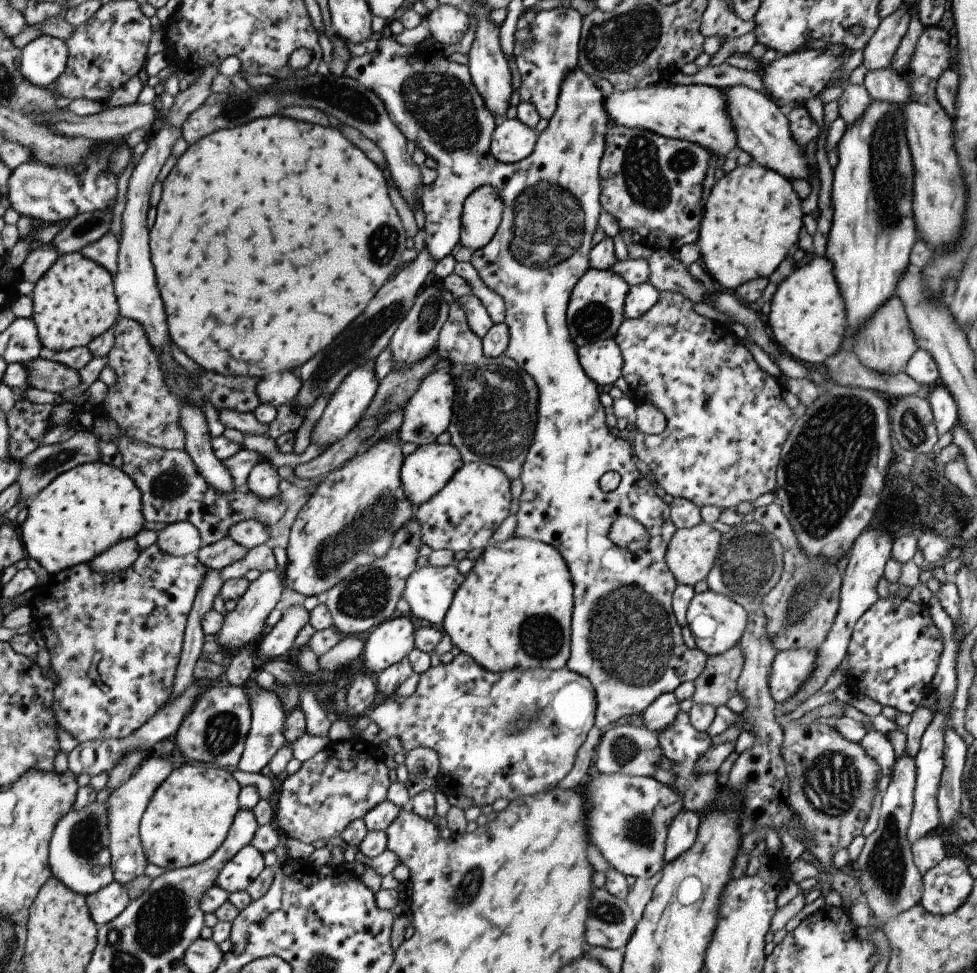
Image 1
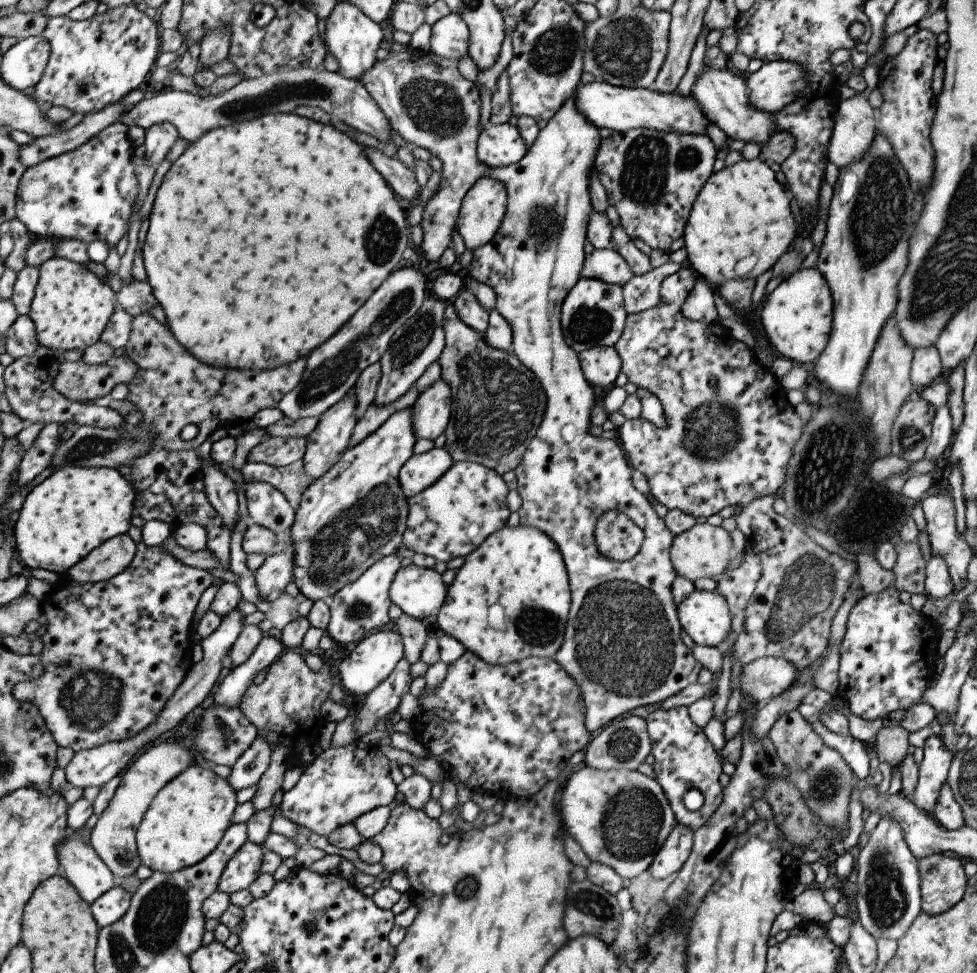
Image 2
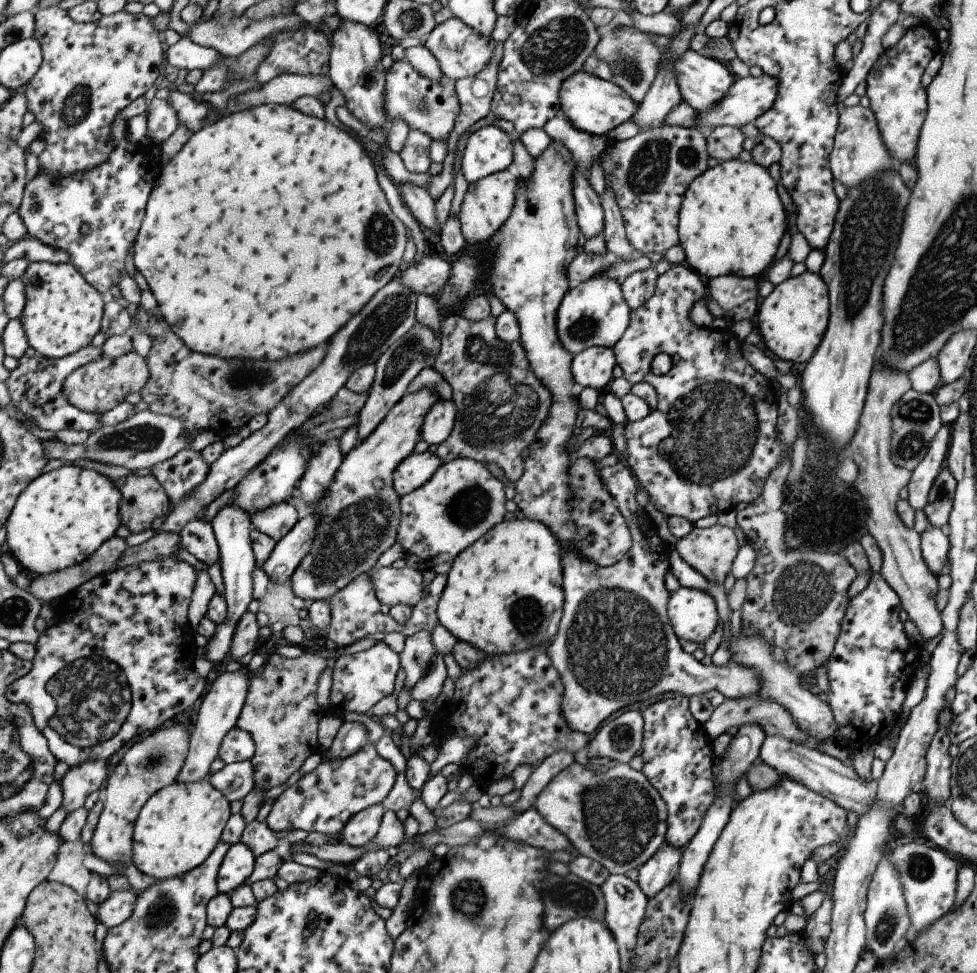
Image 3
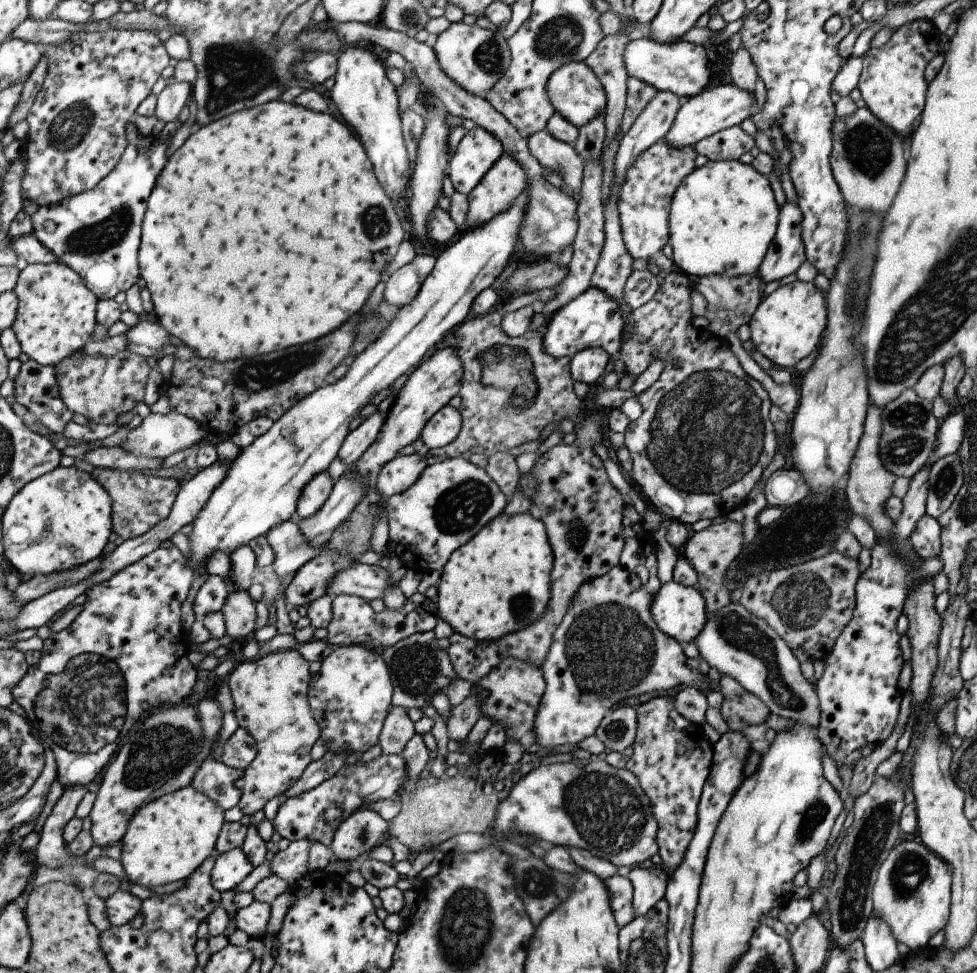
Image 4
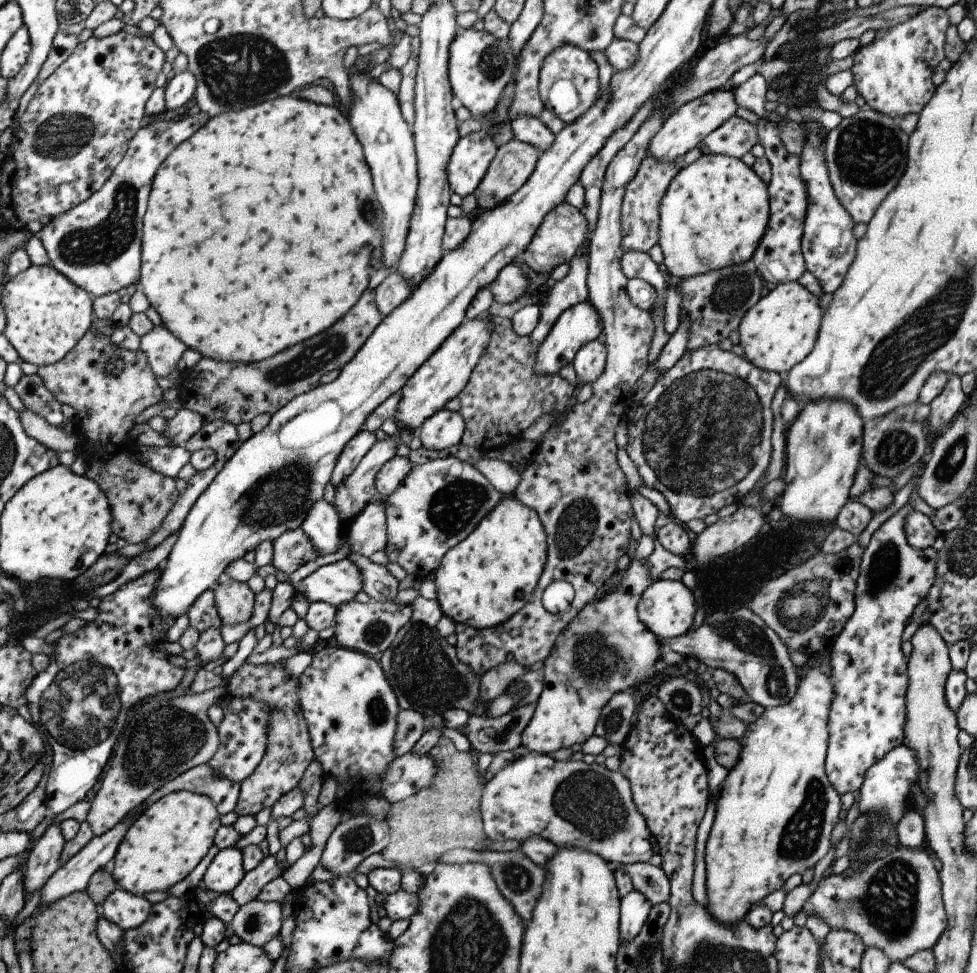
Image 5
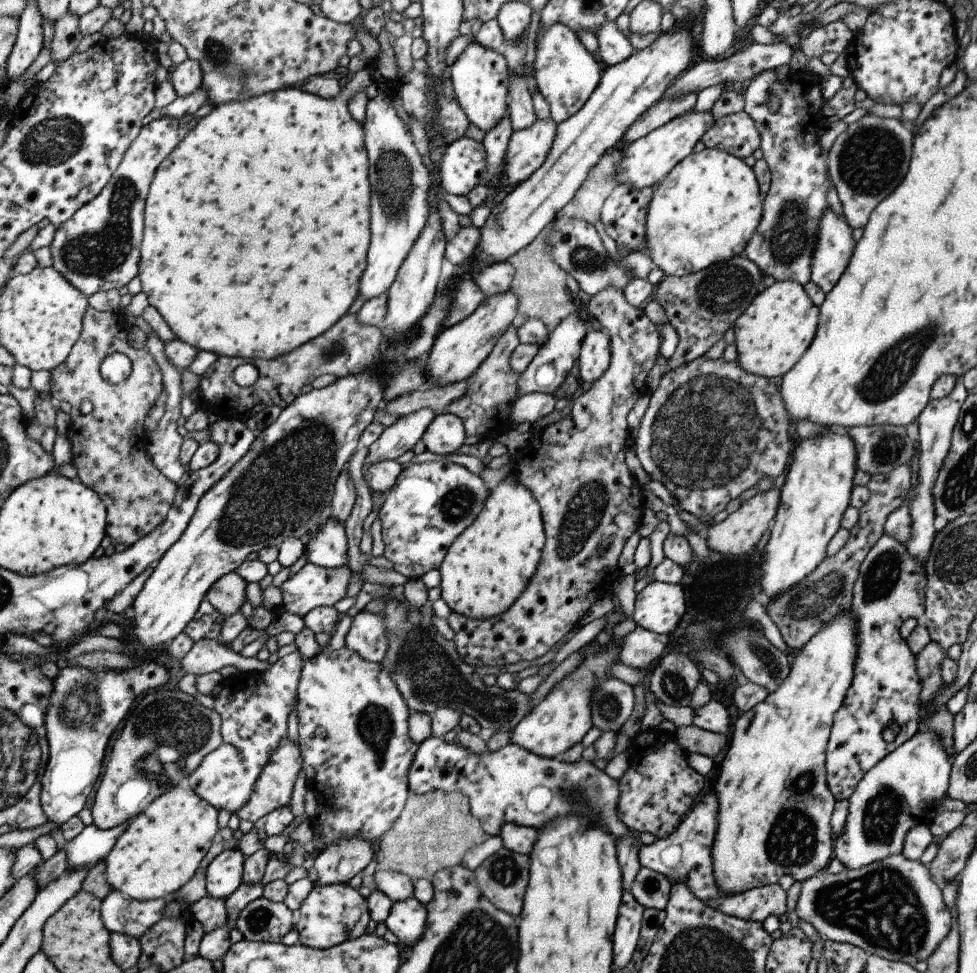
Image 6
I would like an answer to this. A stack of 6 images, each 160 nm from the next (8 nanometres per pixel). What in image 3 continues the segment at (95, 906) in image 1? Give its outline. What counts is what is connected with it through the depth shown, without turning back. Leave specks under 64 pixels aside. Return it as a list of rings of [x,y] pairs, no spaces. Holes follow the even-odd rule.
[[[111,891],[101,906],[96,906],[96,919],[107,928],[118,927],[133,915],[138,896],[133,891]]]

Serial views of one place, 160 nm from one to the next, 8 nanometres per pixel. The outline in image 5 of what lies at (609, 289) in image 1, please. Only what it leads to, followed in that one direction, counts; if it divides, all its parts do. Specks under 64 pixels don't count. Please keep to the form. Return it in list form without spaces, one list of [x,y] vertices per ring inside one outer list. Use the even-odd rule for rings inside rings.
[[[587,300],[581,301],[566,308],[557,317],[553,326],[541,344],[538,344],[533,353],[534,371],[539,375],[555,374],[565,364],[573,360],[575,353],[588,342],[601,337],[602,328],[596,308]]]

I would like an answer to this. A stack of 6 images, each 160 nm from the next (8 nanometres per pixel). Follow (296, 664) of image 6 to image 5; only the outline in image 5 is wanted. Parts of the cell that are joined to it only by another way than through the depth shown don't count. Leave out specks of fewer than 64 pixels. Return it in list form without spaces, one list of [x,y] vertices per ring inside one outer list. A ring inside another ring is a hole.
[[[225,696],[221,704],[223,718],[217,727],[218,747],[209,759],[208,765],[214,770],[215,777],[223,777],[241,784],[260,763],[267,736],[267,719],[270,719],[270,709],[262,701],[251,698]]]

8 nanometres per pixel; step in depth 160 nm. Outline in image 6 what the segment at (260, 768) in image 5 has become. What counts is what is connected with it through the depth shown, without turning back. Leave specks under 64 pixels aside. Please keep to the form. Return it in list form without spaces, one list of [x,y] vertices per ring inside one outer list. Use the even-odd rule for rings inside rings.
[[[285,737],[283,740],[279,740],[279,743],[278,748],[275,748],[275,751],[271,752],[271,756],[269,756],[267,764],[263,766],[259,778],[255,780],[255,786],[251,790],[248,804],[245,804],[243,808],[239,808],[239,812],[235,812],[235,816],[239,818],[239,821],[246,820],[255,823],[259,818],[269,814],[269,812],[276,811],[277,808],[289,807],[295,779],[302,769],[302,760],[299,748],[289,738]]]

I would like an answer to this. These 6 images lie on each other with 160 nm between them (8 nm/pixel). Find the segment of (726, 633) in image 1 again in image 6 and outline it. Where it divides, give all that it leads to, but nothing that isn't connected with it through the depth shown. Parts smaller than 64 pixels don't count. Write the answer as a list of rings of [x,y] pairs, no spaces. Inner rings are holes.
[[[652,581],[636,594],[634,606],[631,618],[636,626],[669,635],[683,617],[683,590],[677,584]]]

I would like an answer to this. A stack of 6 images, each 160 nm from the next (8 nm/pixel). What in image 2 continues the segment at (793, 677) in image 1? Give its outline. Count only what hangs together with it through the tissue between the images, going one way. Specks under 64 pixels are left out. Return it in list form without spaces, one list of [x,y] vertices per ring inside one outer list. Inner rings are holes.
[[[761,657],[742,666],[740,692],[760,705],[791,686],[796,676],[792,662],[781,657]]]

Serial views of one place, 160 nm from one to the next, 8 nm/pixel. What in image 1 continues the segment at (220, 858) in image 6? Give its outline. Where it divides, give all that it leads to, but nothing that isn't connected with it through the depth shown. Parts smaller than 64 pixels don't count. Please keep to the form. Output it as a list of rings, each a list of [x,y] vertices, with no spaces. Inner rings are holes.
[[[245,845],[222,866],[216,884],[228,894],[243,891],[264,866],[262,853]]]

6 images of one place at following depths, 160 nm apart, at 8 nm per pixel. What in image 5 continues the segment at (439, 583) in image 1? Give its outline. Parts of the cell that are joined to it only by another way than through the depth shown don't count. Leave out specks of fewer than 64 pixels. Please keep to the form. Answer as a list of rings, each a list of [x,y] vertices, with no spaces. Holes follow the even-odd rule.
[[[347,558],[317,568],[314,572],[295,585],[295,595],[303,595],[310,603],[323,601],[337,608],[340,604],[353,601],[357,592],[362,590],[360,570]]]

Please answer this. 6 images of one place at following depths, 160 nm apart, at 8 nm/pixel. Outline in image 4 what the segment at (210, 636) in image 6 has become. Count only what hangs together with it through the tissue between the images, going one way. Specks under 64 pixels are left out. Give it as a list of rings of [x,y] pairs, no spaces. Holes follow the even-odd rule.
[[[207,575],[207,579],[198,588],[193,601],[193,612],[201,619],[204,614],[219,611],[229,591],[225,580],[217,575]]]

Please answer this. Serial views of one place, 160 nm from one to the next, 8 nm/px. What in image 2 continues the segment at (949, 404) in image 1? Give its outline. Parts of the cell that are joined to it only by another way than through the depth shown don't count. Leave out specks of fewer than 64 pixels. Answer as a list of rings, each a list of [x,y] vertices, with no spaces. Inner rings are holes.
[[[942,404],[935,409],[930,426],[930,441],[923,459],[936,463],[935,460],[945,452],[945,448],[952,442],[951,433],[949,409],[946,404]]]

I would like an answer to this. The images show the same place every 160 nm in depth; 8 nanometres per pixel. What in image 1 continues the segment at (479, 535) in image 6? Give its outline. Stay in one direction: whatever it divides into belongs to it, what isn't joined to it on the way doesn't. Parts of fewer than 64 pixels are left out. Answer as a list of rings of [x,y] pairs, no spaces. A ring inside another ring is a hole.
[[[509,537],[501,543],[490,542],[484,552],[474,560],[473,567],[465,574],[463,582],[455,591],[454,600],[444,614],[439,629],[445,633],[461,653],[470,656],[481,668],[491,672],[508,671],[511,669],[545,669],[557,670],[566,666],[570,655],[570,616],[572,613],[572,582],[566,562],[563,557],[551,546],[542,540],[533,540],[523,537]]]

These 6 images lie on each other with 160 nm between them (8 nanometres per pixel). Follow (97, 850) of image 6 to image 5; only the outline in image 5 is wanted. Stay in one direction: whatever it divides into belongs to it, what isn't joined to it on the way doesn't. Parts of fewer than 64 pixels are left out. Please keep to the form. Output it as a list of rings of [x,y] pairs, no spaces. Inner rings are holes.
[[[208,763],[191,767],[145,798],[144,802],[140,804],[141,810],[144,811],[151,803],[168,792],[192,790],[209,797],[216,806],[217,812],[223,816],[223,814],[235,810],[240,784],[215,776],[214,770]]]

